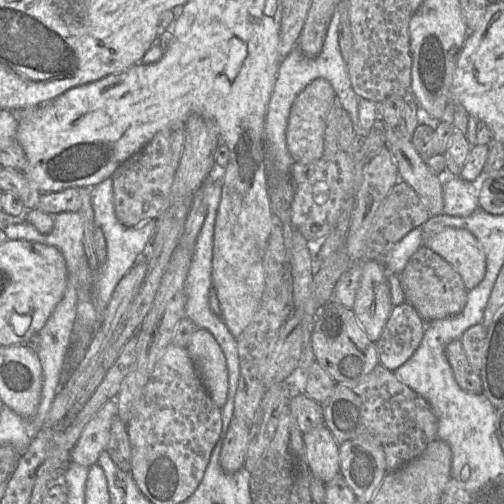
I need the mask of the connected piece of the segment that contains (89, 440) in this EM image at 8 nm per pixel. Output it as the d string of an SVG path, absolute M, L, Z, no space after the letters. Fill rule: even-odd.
M108 400L84 427L70 452L72 462L87 468L97 463L100 452L107 446L110 425L116 414L115 400Z

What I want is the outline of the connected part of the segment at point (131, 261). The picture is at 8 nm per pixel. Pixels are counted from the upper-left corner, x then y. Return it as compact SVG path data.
M107 178L101 183L97 184L92 191L92 207L94 211L95 221L102 229L106 244L107 244L107 258L105 263L94 270L95 277L91 279L90 283L95 283L100 286L101 294L113 290L120 279L136 264L141 254L145 251L148 244L155 235L157 222L155 220L148 220L135 227L127 227L123 225L117 218L115 213L113 180Z

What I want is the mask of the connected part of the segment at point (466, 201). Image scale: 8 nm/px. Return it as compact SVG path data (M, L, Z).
M445 170L438 175L443 191L444 214L465 217L479 208L476 189L472 182Z

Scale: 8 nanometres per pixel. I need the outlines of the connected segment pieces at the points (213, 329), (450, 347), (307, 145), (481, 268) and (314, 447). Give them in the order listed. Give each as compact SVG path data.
M214 168L208 174L208 185L206 186L207 211L204 223L192 248L192 260L185 283L186 305L185 317L192 320L198 328L208 330L219 343L226 358L229 389L228 397L233 397L233 403L229 407L229 422L234 417L234 400L240 377L240 362L236 338L231 334L227 325L221 317L214 314L209 304L209 293L213 288L212 283L212 257L213 257L213 235L214 225L222 194L222 171Z
M460 340L451 341L445 348L445 354L459 387L473 394L482 394L480 373L469 364Z
M317 78L311 81L294 100L286 128L286 144L296 162L309 162L323 156L326 118L335 96L330 82L324 78Z
M447 228L426 239L425 245L454 267L468 290L483 280L486 273L485 253L470 231Z
M325 424L304 434L309 468L313 477L327 483L340 473L339 443Z

